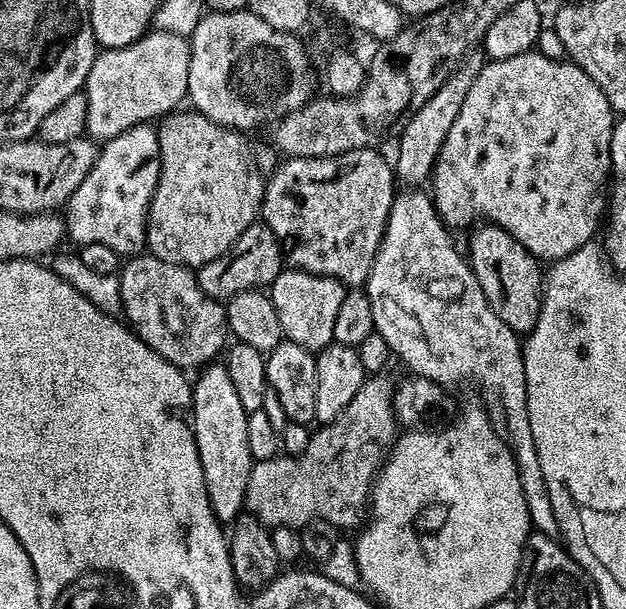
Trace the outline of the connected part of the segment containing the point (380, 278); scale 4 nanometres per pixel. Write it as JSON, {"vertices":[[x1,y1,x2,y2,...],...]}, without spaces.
{"vertices":[[404,189,393,199,388,224,366,284,370,309,374,309,375,334,386,337,386,345,390,345,393,356,397,360,400,358,412,375,421,375,441,385,473,383,476,387,484,387,483,402,516,459,522,497,526,497,533,528,543,535,559,536,558,517,554,517,554,505,550,505,550,492,546,489,546,477,542,477,538,449,534,449,534,433,530,433,521,336,494,313,490,301,486,301,486,293,482,293,482,285,478,285,474,277,469,260,456,252,448,234,449,228,436,212,436,204,427,190]]}

